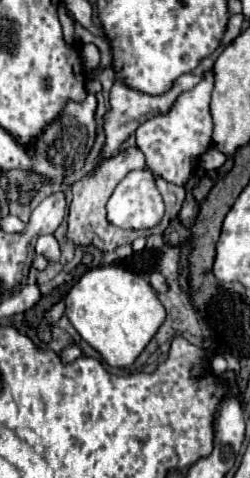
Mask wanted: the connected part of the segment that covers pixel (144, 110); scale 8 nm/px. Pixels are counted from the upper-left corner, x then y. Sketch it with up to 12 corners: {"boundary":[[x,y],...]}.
{"boundary":[[180,75],[162,95],[148,95],[116,81],[106,113],[112,157],[148,115],[168,111],[202,75]]}

